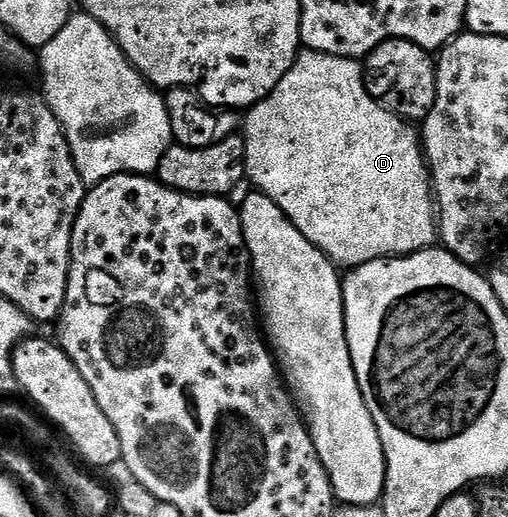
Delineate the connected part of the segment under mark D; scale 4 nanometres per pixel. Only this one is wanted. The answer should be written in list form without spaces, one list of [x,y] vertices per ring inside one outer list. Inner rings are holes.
[[[308,50],[302,51],[298,55],[297,61],[291,66],[291,70],[287,70],[287,74],[283,74],[283,78],[279,82],[279,86],[275,86],[275,90],[266,94],[262,100],[257,104],[252,105],[248,109],[249,112],[243,116],[243,135],[245,137],[245,174],[248,183],[253,183],[252,187],[256,191],[267,194],[267,198],[271,198],[271,202],[275,202],[275,206],[279,206],[279,210],[283,210],[283,214],[287,214],[287,218],[293,223],[295,227],[301,231],[303,238],[307,238],[307,242],[311,242],[320,252],[325,253],[334,264],[338,266],[344,266],[346,269],[352,270],[358,268],[360,264],[366,264],[372,260],[384,260],[386,258],[392,258],[395,256],[410,256],[413,252],[421,252],[424,248],[434,247],[439,240],[439,213],[435,207],[435,197],[431,187],[431,177],[429,174],[429,165],[425,163],[425,153],[423,151],[423,145],[418,132],[418,129],[414,127],[410,121],[401,119],[396,113],[391,112],[381,102],[375,100],[368,90],[365,88],[366,73],[363,71],[362,65],[356,60],[348,60],[347,58],[339,58],[338,56],[332,56],[331,54],[323,54],[322,52],[311,52]]]

